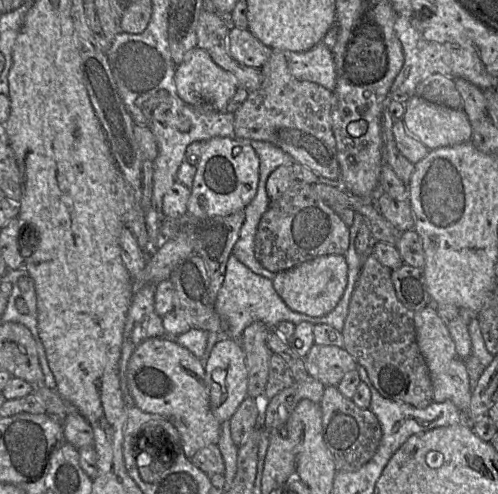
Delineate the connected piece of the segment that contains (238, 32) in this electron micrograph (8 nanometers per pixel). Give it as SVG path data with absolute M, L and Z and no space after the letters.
M231 25L228 33L228 52L239 63L260 69L272 51L273 49L264 45L248 29Z

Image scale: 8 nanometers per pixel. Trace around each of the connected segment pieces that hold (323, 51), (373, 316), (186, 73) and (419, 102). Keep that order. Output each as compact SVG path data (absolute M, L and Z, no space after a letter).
M322 41L304 52L287 53L290 73L298 80L317 83L331 92L336 85L336 71L332 50Z
M369 254L360 271L355 289L349 303L348 314L342 329L343 348L365 368L375 389L385 398L408 403L423 409L433 401L433 388L427 363L416 341L414 313L407 309L397 298L391 281L392 270L383 266L377 258Z
M195 47L185 54L183 62L175 69L174 81L178 96L186 104L195 106L207 102L217 112L226 111L228 102L239 87L235 78L218 66L207 51L199 47Z
M417 95L404 99L402 121L429 150L471 141L472 125L463 110L436 104Z

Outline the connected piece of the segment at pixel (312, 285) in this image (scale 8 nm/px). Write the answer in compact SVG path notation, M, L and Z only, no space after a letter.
M344 255L319 256L278 272L272 282L277 294L291 310L312 317L324 316L337 306L347 287L347 261Z

